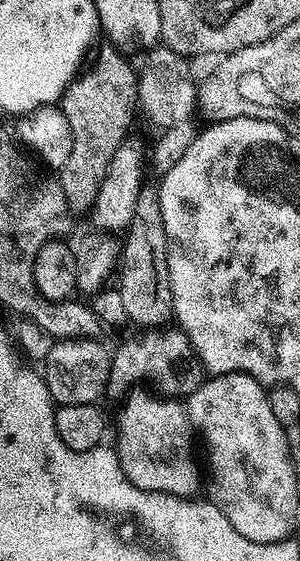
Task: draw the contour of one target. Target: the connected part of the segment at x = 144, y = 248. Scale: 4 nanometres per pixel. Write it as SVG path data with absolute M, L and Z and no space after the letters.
M149 184L142 185L139 200L135 200L135 216L131 216L124 231L125 246L119 250L119 289L132 325L140 328L165 328L174 321L171 280L169 279L169 241L163 228L161 195Z

